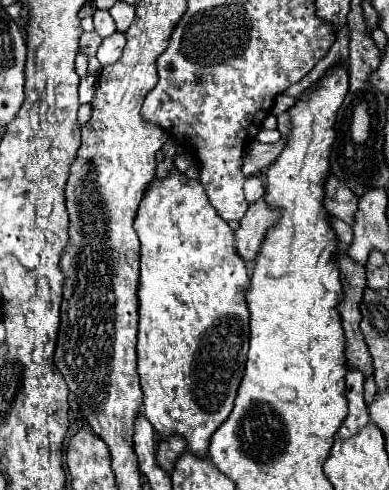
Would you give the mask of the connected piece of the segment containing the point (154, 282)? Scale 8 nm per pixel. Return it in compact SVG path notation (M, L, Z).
M171 171L167 179L159 181L155 179L151 189L147 189L147 195L143 195L143 201L139 205L137 217L135 217L135 231L141 239L141 279L139 279L139 343L137 343L137 359L139 359L139 377L141 377L141 389L143 389L143 413L149 419L149 423L155 427L155 431L167 439L171 435L183 435L183 439L187 441L189 451L195 457L207 457L209 453L209 439L211 435L217 431L217 427L229 417L231 409L233 409L233 401L237 395L237 387L241 383L243 371L245 371L245 363L247 363L247 349L249 349L249 315L247 315L247 305L243 299L245 289L249 287L249 275L245 269L243 259L239 259L235 247L233 247L233 231L227 225L227 221L223 221L219 217L219 213L215 211L215 207L209 203L203 187L199 181L189 179L185 173L181 171Z

